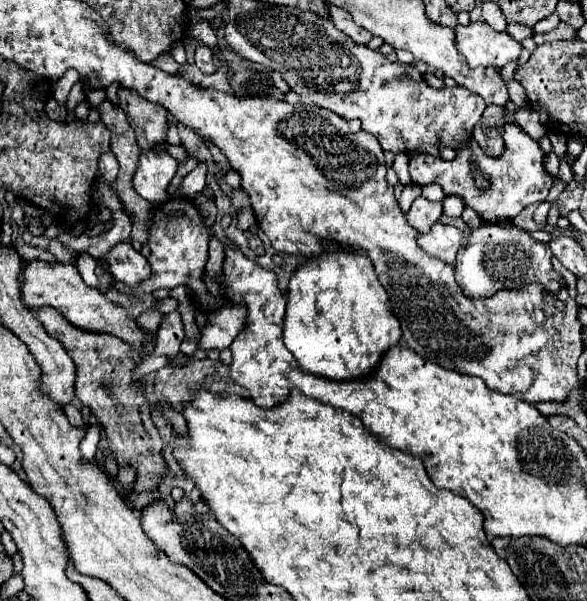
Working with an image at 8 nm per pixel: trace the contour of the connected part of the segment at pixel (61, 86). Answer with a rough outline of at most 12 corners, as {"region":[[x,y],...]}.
{"region":[[68,69],[56,81],[53,96],[62,107],[67,109],[69,91],[79,73]]}

